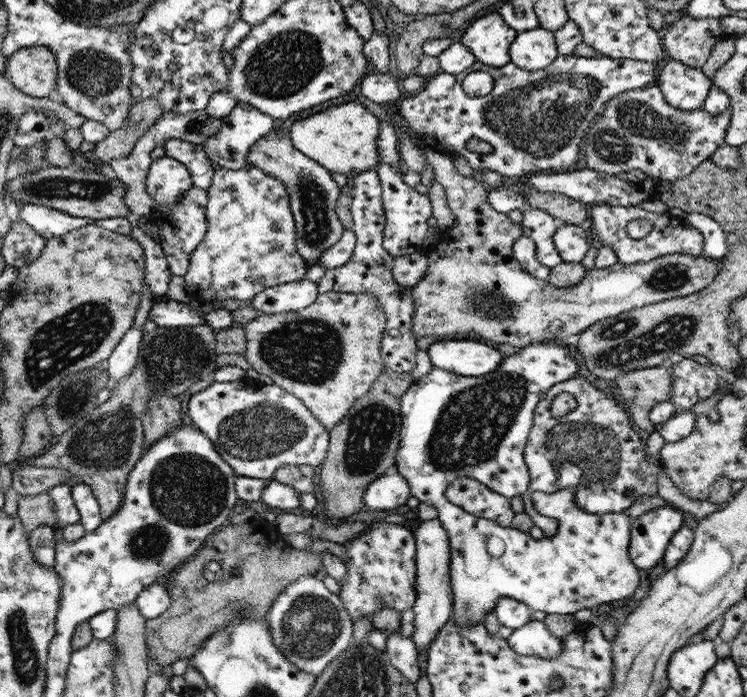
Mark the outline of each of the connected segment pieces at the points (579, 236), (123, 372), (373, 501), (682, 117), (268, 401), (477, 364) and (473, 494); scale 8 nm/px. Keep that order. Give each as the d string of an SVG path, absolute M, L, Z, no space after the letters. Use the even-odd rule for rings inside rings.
M558 224L553 243L562 262L582 262L590 244L580 225Z
M142 326L131 327L123 337L123 340L116 345L115 352L106 360L109 380L120 382L134 370L143 336Z
M391 469L366 488L364 505L370 511L390 511L406 505L411 496L410 485L406 479Z
M655 84L621 92L605 103L602 112L585 134L586 168L608 174L641 170L657 180L676 180L690 174L698 165L710 159L714 151L723 146L726 130L730 126L731 111L730 107L718 114L710 114L702 108L693 111L676 109L666 102L661 88Z
M211 381L205 390L191 395L188 416L231 463L232 470L248 478L271 480L284 465L320 466L329 449L329 431L299 398L276 383Z
M437 340L427 353L434 367L465 377L492 373L503 359L496 345L483 340Z
M458 478L446 489L450 503L460 506L479 519L486 519L502 527L511 527L515 513L511 500L483 486L478 480Z

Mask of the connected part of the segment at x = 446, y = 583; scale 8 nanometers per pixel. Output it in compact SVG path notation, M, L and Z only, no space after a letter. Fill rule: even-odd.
M438 519L421 522L415 532L416 542L416 600L413 604L415 631L411 636L417 646L417 652L429 651L430 643L444 624L449 622L453 607L450 574L450 546L446 529Z

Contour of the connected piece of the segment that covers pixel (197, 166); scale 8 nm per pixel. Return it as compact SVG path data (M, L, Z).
M176 138L164 142L161 146L165 156L178 160L188 168L194 186L206 191L210 186L214 170L209 154L202 145L188 143Z

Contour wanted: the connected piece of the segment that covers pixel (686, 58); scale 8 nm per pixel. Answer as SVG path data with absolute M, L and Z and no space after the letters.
M679 14L670 19L662 33L661 40L662 49L668 52L668 56L671 59L694 69L702 69L710 56L710 52L714 49L714 45L718 41L730 37L724 34L722 26L720 26L720 18L700 18L700 20L694 20L690 16Z

